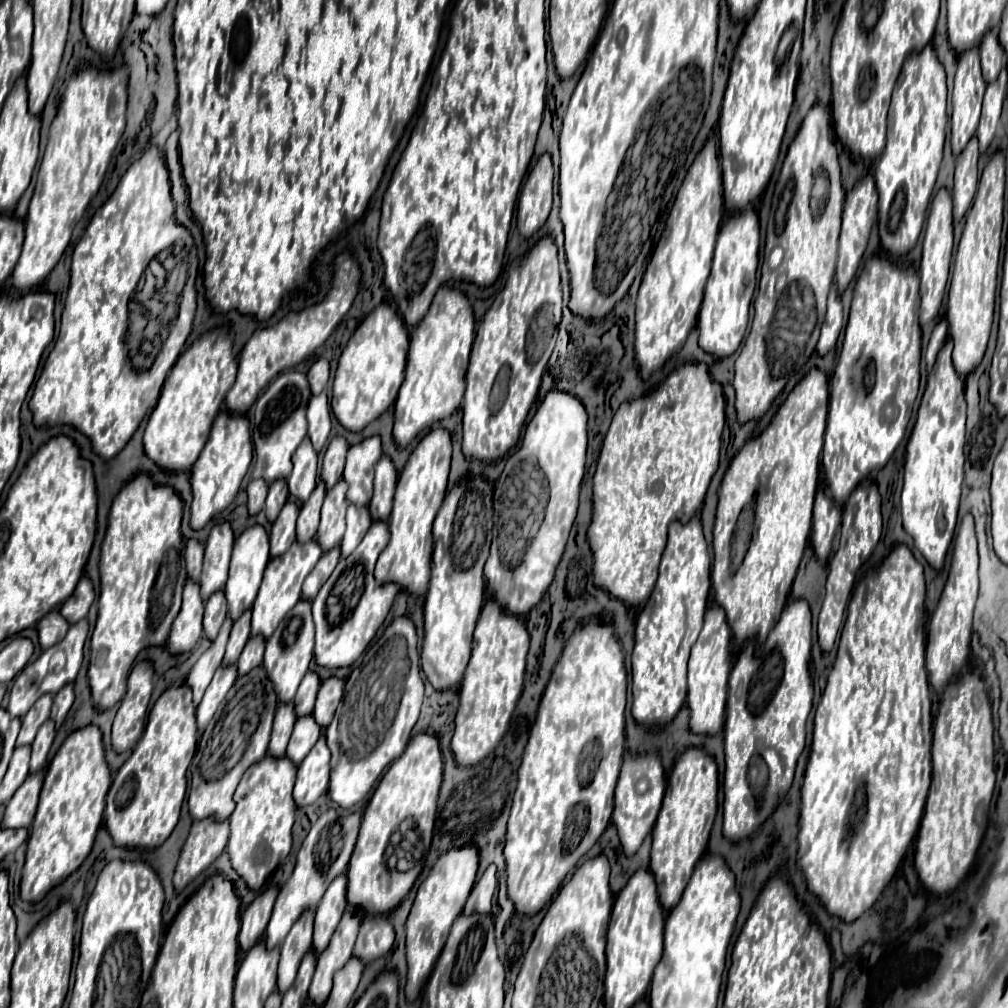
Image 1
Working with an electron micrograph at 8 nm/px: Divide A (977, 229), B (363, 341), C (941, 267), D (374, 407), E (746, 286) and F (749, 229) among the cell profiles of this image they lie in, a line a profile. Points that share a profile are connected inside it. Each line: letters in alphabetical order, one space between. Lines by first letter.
A
B D
C
E F

